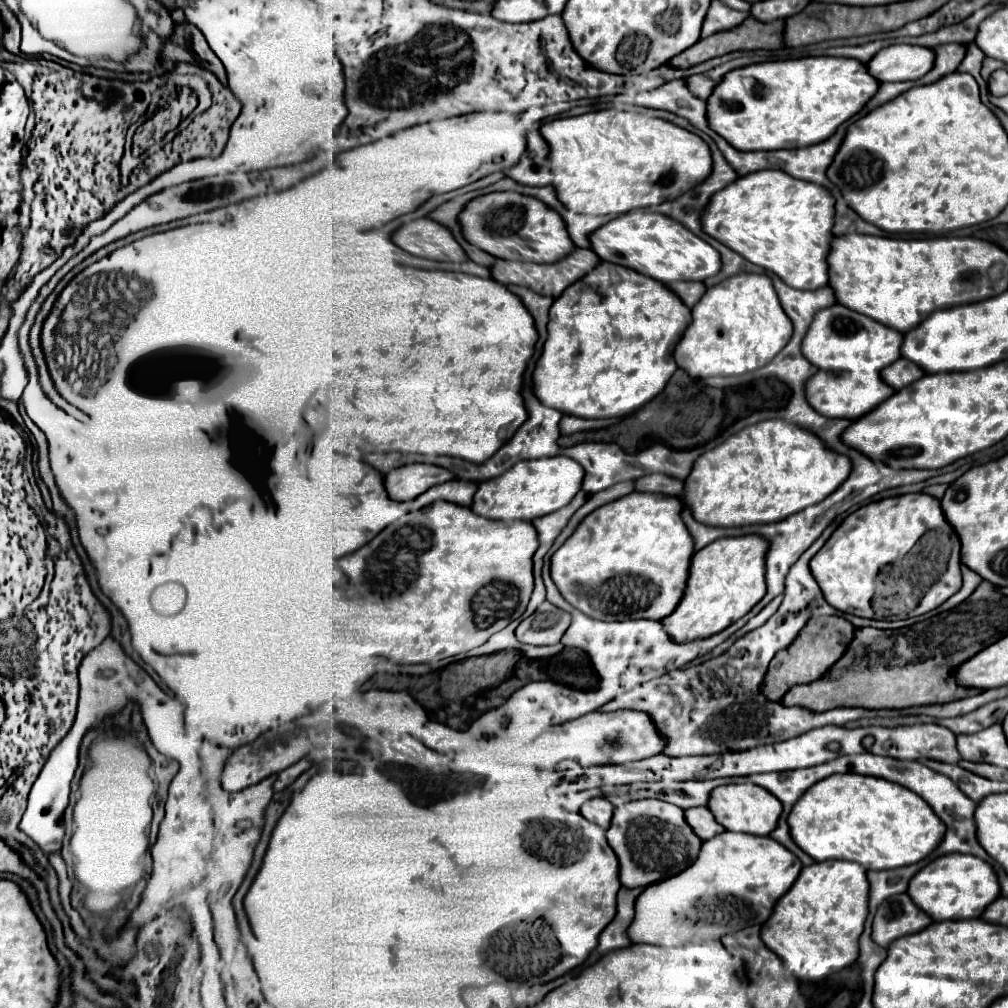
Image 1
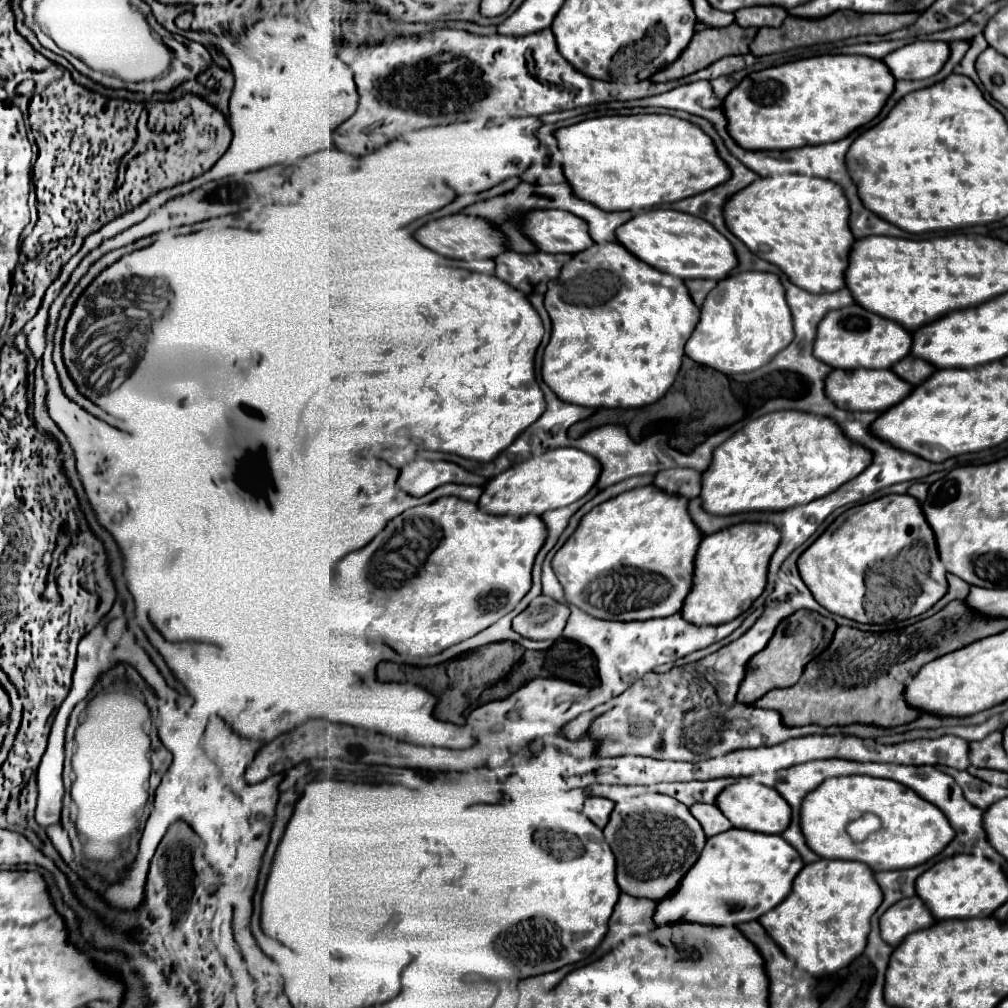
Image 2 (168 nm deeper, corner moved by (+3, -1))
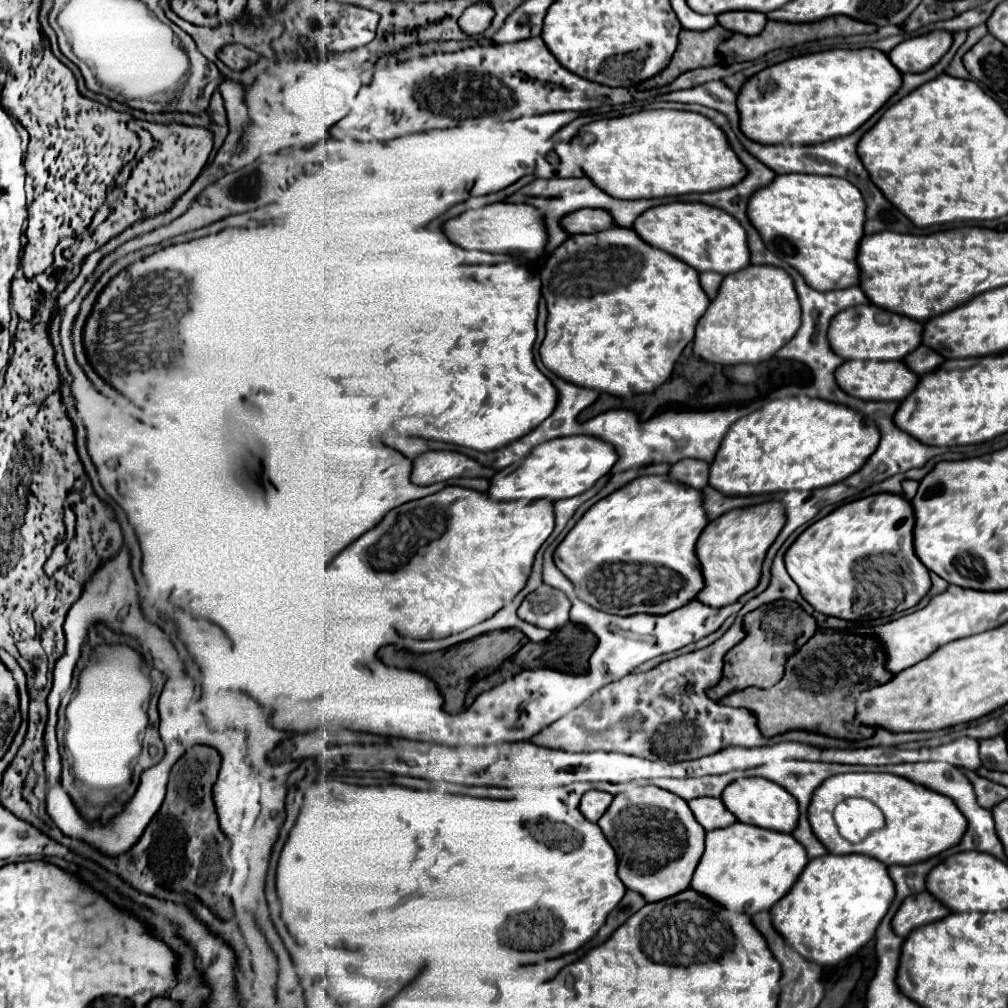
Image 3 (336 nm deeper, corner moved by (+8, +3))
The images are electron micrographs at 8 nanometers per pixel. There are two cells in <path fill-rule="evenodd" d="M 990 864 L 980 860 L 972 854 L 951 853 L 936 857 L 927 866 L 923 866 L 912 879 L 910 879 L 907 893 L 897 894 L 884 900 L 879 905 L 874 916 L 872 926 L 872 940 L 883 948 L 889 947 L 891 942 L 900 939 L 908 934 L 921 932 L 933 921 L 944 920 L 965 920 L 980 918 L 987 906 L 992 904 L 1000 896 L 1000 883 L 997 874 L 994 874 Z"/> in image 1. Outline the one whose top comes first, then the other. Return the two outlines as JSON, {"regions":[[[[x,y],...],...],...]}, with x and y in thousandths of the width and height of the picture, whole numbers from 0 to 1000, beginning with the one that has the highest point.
{"regions":[[[[943,846],[929,850],[905,872],[900,887],[925,914],[972,911],[979,899],[992,889],[992,876],[982,857],[964,847]]],[[[900,886],[882,890],[870,902],[864,931],[876,940],[901,927],[914,925],[926,915]]]]}

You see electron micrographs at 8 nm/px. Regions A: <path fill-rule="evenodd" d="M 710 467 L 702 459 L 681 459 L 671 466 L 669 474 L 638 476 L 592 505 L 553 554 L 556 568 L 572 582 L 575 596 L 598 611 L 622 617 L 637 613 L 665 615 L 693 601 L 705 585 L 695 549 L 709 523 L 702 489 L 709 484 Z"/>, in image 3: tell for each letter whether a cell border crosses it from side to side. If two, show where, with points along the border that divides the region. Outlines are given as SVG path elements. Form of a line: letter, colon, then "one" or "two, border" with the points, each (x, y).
A: two, border (669, 474), (669, 478), (672, 481), (701, 490)

